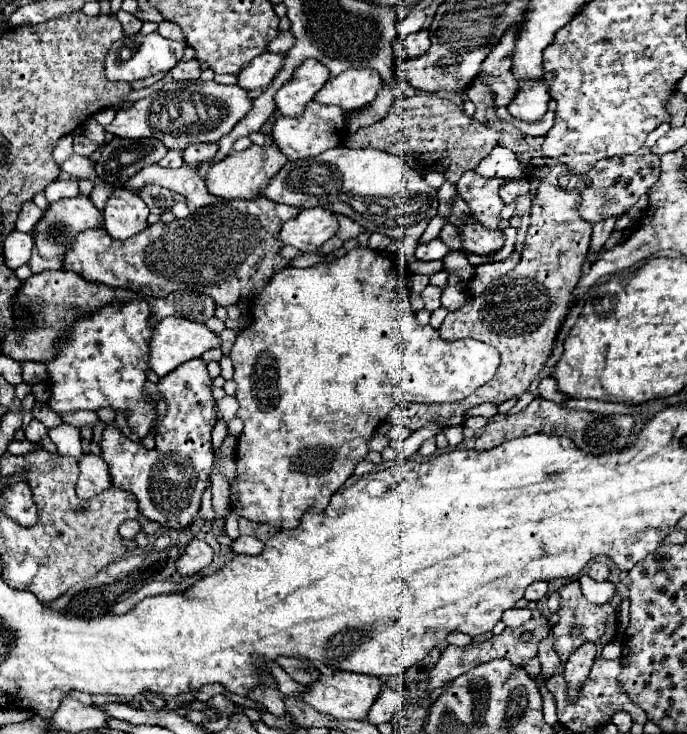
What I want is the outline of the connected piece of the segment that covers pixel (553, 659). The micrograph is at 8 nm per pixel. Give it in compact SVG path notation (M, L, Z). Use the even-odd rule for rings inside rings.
M550 632L538 646L538 658L540 658L540 664L542 664L542 674L546 678L550 678L554 674L554 670L560 666L560 658L554 650L554 634Z

